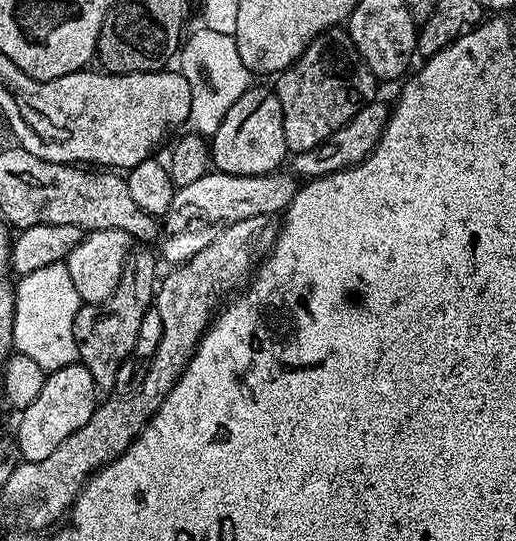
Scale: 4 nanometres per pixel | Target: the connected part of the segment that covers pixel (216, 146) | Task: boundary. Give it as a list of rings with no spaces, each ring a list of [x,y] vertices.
[[[251,85],[229,108],[208,145],[213,169],[219,174],[260,176],[275,173],[281,167],[278,165],[288,158],[284,140],[284,112],[277,93],[271,87],[269,90],[266,86]]]

